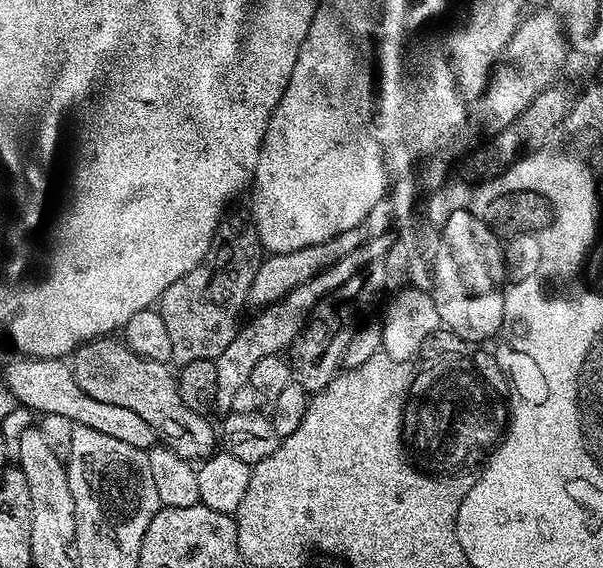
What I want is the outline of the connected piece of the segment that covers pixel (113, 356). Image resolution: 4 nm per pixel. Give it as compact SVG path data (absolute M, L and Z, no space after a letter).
M101 337L76 348L70 356L70 366L74 381L82 393L86 393L86 397L138 413L146 425L155 429L157 440L178 457L203 461L217 450L217 428L211 427L205 416L194 413L194 409L188 408L182 397L178 397L176 375L168 363L150 361L134 353L119 338Z

